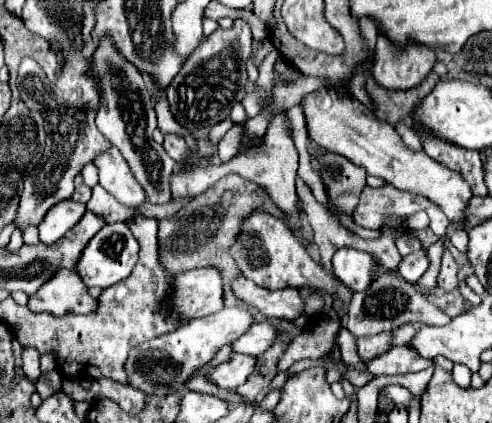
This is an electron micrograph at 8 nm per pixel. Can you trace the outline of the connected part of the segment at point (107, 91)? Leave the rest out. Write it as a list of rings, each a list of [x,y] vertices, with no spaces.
[[[109,38],[101,40],[101,46],[95,50],[93,56],[93,72],[99,76],[99,86],[101,86],[101,108],[95,116],[97,130],[121,150],[125,156],[135,180],[141,184],[145,190],[145,196],[151,204],[165,204],[171,200],[171,186],[169,186],[169,176],[173,172],[175,160],[169,160],[169,154],[161,144],[153,140],[153,130],[157,128],[157,116],[155,108],[147,90],[147,84],[141,76],[141,72],[123,60],[117,50],[113,48]]]

